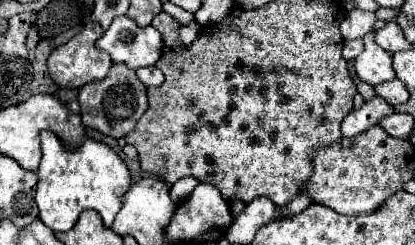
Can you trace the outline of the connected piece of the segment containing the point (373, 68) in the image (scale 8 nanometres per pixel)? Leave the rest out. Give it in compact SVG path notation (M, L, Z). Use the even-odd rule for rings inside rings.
M374 33L364 37L364 51L356 57L356 73L372 87L394 79L392 55L374 43Z

